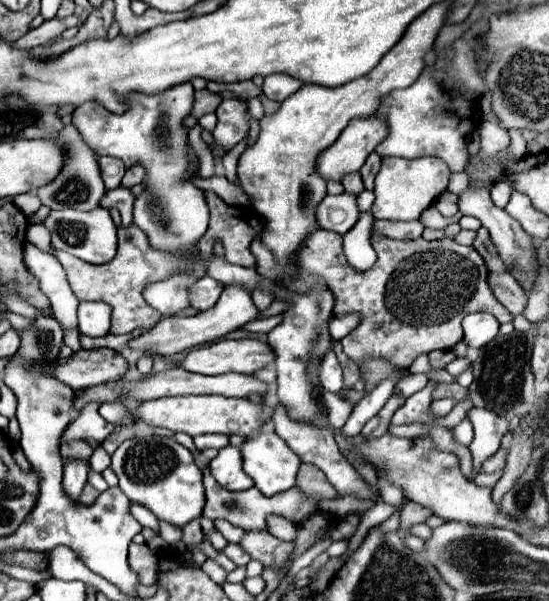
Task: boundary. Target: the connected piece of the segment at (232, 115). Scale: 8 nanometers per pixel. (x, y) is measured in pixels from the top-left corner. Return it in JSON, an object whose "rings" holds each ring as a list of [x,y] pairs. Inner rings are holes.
{"rings":[[[223,99],[215,111],[217,127],[213,131],[215,143],[223,149],[233,149],[249,133],[247,103],[239,99]]]}

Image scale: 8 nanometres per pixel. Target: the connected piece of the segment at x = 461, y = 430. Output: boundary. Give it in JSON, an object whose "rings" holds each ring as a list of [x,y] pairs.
{"rings":[[[463,419],[451,433],[453,433],[455,441],[459,441],[461,445],[469,445],[473,439],[473,427],[471,427],[469,419]]]}

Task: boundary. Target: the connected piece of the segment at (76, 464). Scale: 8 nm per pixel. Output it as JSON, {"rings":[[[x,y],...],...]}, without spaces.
{"rings":[[[75,457],[71,461],[65,463],[65,475],[63,475],[63,489],[65,493],[77,501],[85,481],[87,481],[87,475],[89,475],[89,459],[81,459],[81,457]]]}

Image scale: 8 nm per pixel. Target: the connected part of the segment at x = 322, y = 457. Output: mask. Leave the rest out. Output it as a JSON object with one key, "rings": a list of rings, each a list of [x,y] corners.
{"rings":[[[277,405],[275,407],[275,413],[273,413],[273,423],[275,423],[275,433],[301,457],[303,463],[311,463],[311,465],[317,465],[329,479],[329,483],[339,491],[339,495],[357,495],[361,499],[377,499],[371,495],[367,483],[359,477],[359,473],[351,467],[351,463],[341,455],[335,439],[333,439],[333,433],[329,429],[321,429],[319,425],[309,425],[309,421],[293,421],[287,413],[285,413],[285,407],[283,405]]]}

